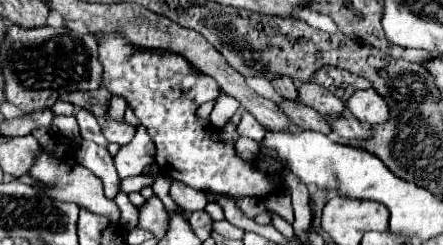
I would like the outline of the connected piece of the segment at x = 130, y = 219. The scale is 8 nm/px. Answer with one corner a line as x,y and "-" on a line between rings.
117,193
117,197
115,197
115,203
119,205
119,209
121,209
121,225
125,227
125,229
131,229
131,227
137,227
137,215
139,215
139,211
137,211
137,207
129,201
129,197
127,197
127,193

